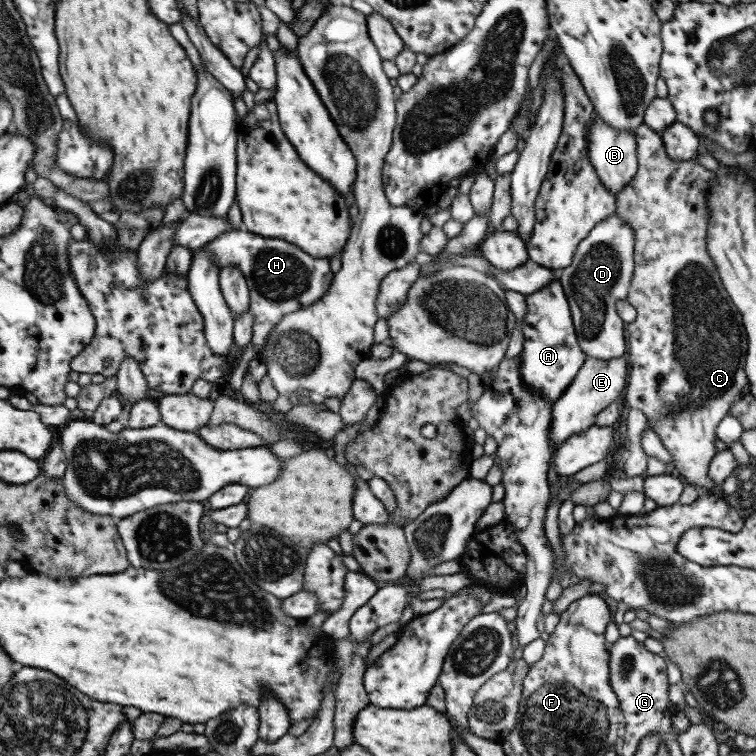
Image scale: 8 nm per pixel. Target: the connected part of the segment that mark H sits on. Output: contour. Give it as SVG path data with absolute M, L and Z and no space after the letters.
M243 228L224 232L223 235L217 236L202 248L208 248L208 253L212 253L214 261L218 263L218 268L224 269L234 265L234 267L238 267L242 271L246 282L249 283L249 311L254 319L251 343L256 352L263 351L267 338L282 318L297 310L304 310L304 308L312 306L314 302L320 300L328 292L334 278L334 273L330 269L329 258L312 258L310 254L306 254L304 250L301 250L291 242L266 238L260 234L248 232Z

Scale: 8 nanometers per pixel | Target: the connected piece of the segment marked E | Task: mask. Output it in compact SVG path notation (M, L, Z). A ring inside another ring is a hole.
M626 355L612 360L600 360L587 357L584 364L580 367L578 374L573 378L570 386L561 395L561 398L553 404L553 433L551 434L552 453L548 468L548 484L550 488L557 485L558 474L555 469L555 453L558 448L570 438L572 434L579 434L586 430L590 425L594 425L595 416L601 410L608 407L612 402L623 397L628 376L628 365Z

